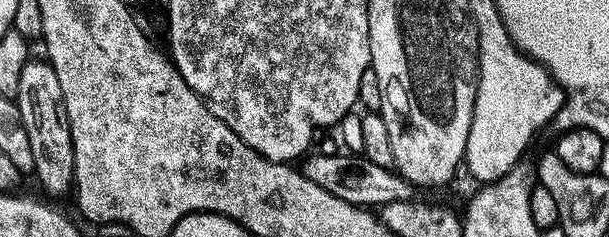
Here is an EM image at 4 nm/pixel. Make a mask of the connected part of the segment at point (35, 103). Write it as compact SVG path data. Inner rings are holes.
M32 59L26 64L16 102L31 142L35 176L38 175L46 190L68 195L75 175L75 146L60 79L49 62Z

